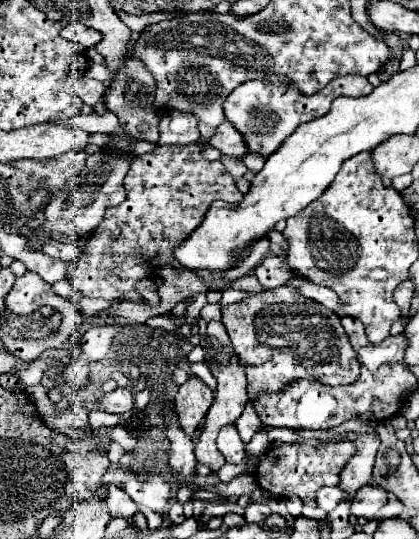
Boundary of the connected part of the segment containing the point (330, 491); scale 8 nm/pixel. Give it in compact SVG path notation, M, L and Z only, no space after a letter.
M335 486L335 488L321 488L321 490L317 492L315 502L317 502L317 506L323 508L325 512L331 512L331 510L335 508L335 504L341 502L341 498L343 498L341 494L343 494L343 490L339 490L337 486Z

